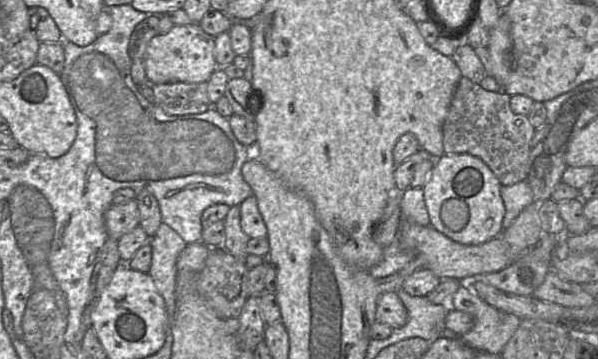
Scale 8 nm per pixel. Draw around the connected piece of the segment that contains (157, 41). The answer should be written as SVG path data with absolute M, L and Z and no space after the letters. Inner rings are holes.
M199 23L174 25L166 34L157 34L146 48L144 63L151 84L207 82L218 65L214 56L215 38L201 28Z

